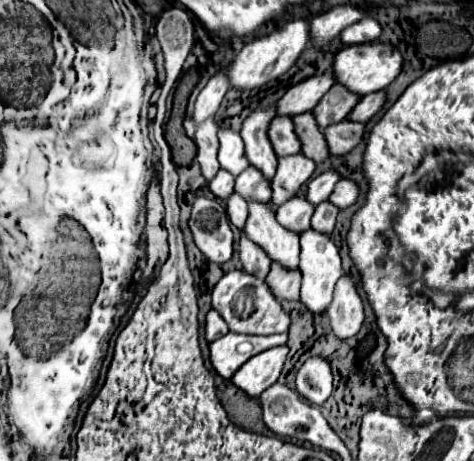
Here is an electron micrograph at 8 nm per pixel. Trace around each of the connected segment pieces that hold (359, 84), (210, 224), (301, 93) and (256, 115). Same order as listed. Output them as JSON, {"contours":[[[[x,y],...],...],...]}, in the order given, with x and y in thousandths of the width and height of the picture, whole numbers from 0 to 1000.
{"contours":[[[[785,89],[785,93],[764,93],[764,98],[738,98],[738,102],[726,102],[709,119],[700,154],[709,163],[709,180],[734,189],[738,197],[747,197],[755,206],[772,206],[772,202],[814,193],[844,163],[848,119],[827,93]]],[[[418,423],[405,440],[401,497],[418,540],[451,570],[477,570],[489,557],[489,497],[473,436]]],[[[696,154],[679,163],[658,163],[620,189],[612,189],[599,210],[582,223],[586,249],[629,249],[641,241],[658,241],[667,223],[679,215],[679,206],[705,184],[705,163]]],[[[578,228],[544,232],[515,258],[515,271],[506,284],[519,310],[519,336],[527,358],[544,362],[565,388],[578,384],[578,371],[586,358],[578,323],[570,319],[570,297],[561,293],[561,275],[570,275],[578,254],[582,254]]]]}

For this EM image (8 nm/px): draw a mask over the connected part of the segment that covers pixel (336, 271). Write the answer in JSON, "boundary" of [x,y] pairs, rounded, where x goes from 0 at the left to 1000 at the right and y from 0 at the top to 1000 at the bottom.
{"boundary":[[[658,492],[646,497],[633,510],[633,588],[637,588],[637,627],[633,627],[633,653],[641,666],[650,666],[658,679],[679,679],[692,670],[700,653],[700,631],[722,597],[722,575],[717,575],[717,549],[713,536],[700,527],[692,510],[679,510],[662,501]]]}

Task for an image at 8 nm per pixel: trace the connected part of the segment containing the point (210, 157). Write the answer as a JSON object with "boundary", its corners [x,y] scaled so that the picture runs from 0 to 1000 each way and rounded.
{"boundary":[[[435,258],[435,267],[426,267],[426,275],[414,280],[414,319],[418,319],[418,336],[414,349],[426,362],[426,380],[435,384],[435,393],[443,393],[456,371],[464,367],[464,354],[456,345],[460,336],[460,267],[456,258]]]}

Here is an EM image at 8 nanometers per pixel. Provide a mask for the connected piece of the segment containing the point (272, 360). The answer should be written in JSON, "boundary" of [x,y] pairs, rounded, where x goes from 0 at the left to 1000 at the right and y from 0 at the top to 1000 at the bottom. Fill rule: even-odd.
{"boundary":[[[591,748],[578,757],[561,757],[557,766],[544,766],[527,774],[489,818],[489,831],[498,831],[511,848],[519,848],[527,861],[544,861],[557,844],[578,835],[595,809],[599,783],[608,770],[608,753]]]}

